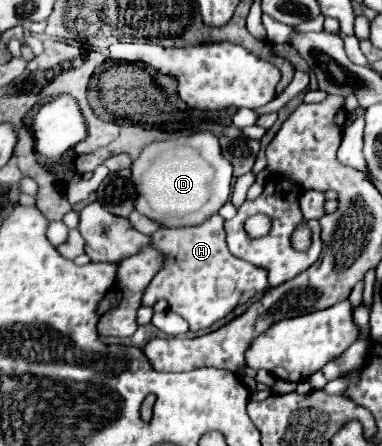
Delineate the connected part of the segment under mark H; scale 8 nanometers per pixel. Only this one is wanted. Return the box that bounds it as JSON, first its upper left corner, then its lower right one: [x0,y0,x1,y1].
[142,215,268,333]

